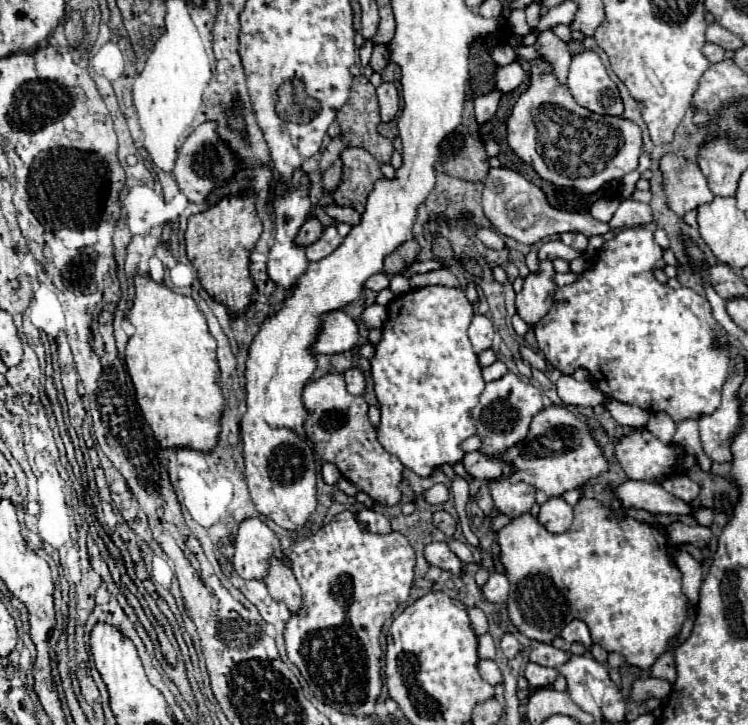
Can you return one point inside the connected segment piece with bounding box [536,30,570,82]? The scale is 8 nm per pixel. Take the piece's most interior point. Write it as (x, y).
(549, 45)

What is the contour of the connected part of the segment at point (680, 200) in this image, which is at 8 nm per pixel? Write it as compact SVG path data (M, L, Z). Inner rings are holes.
M666 154L660 158L660 166L662 174L666 174L666 194L670 194L670 210L674 210L678 216L684 216L686 212L714 198L700 168L684 156Z

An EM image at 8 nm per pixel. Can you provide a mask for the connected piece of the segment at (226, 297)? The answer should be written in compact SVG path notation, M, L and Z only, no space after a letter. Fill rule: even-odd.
M244 192L238 196L224 196L208 210L194 214L188 218L186 230L186 254L188 260L198 270L198 278L202 288L226 304L234 312L244 312L250 306L250 294L254 290L254 282L248 272L250 252L262 234L262 222L256 210L256 194Z

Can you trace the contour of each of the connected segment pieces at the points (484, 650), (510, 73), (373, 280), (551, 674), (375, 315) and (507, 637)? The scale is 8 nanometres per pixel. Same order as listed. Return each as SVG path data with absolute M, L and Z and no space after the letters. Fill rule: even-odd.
M484 634L478 638L478 654L482 660L494 660L496 648L494 648L494 640L490 634Z
M512 62L506 66L496 66L496 70L494 70L494 88L500 90L502 94L516 90L522 80L524 80L524 70L518 62Z
M374 274L374 276L370 276L370 278L368 278L368 282L364 284L364 288L366 288L366 290L380 292L380 290L388 288L388 284L390 284L390 280L388 280L388 276L386 276L386 274Z
M528 662L526 670L524 670L524 678L530 682L532 688L550 686L556 680L556 676L558 676L556 668L546 668L546 666L540 666L534 662Z
M372 304L372 306L368 306L364 312L362 312L362 318L360 318L360 322L366 326L366 328L380 328L382 324L384 324L384 320L386 320L386 306L380 306L380 304Z
M504 634L502 642L500 642L500 648L506 654L506 658L514 658L520 652L520 642L512 634Z

